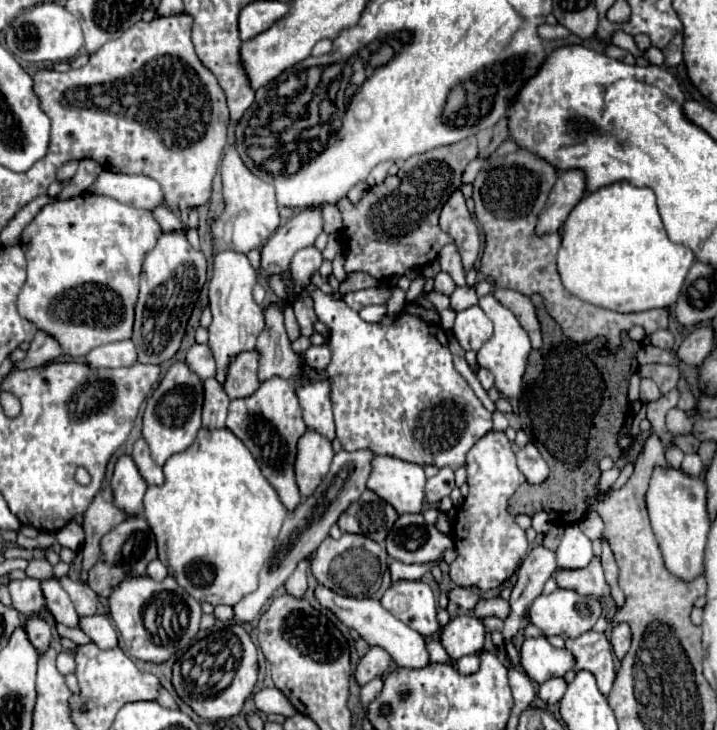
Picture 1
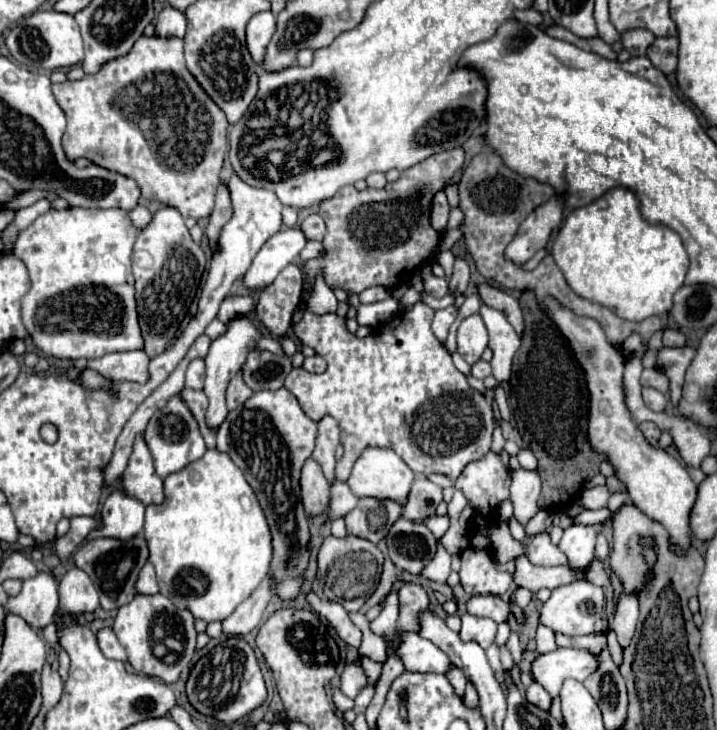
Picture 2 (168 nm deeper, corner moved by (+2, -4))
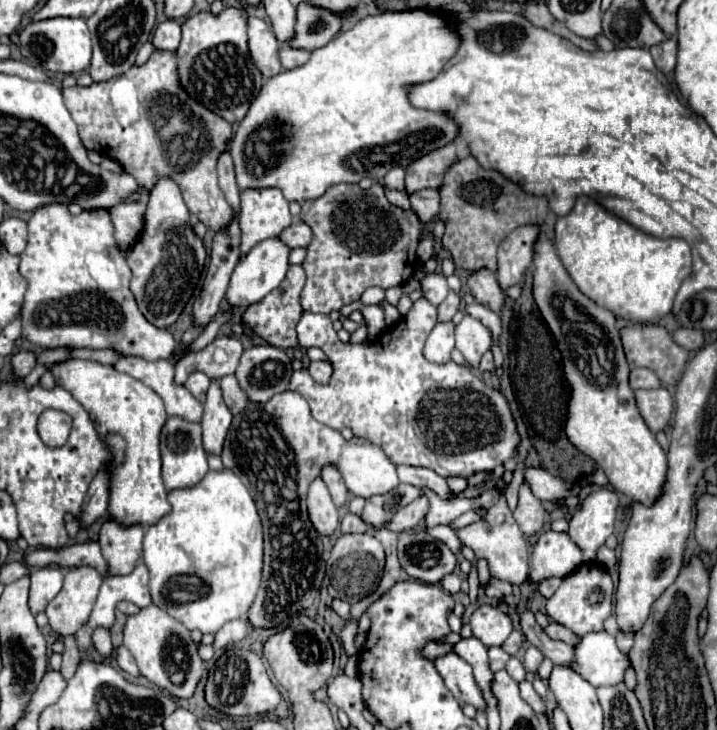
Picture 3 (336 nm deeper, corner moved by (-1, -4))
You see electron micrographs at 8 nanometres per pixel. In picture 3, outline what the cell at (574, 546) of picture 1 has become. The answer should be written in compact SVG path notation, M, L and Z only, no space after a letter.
M610 489L592 491L570 519L568 535L582 549L584 563L596 559L598 547L614 533L614 521L620 509L620 499Z

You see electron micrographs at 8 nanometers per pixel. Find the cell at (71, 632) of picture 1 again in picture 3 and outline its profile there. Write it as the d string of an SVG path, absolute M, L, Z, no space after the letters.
M42 567L30 573L32 587L30 587L30 609L32 613L40 613L46 605L58 595L62 589L62 573L56 567Z

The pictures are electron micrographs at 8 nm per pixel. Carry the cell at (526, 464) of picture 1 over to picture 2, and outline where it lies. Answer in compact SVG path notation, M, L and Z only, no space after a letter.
M529 469L513 471L513 483L511 483L513 517L521 525L527 525L529 519L537 513L539 493L541 493L541 477L537 471Z

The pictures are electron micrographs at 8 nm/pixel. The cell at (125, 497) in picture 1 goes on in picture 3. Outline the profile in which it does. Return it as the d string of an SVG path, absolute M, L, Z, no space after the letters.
M106 521L100 529L100 545L102 545L102 555L106 557L106 565L110 565L110 575L130 575L134 567L142 559L142 537L144 537L144 527L142 525L118 525L116 521Z

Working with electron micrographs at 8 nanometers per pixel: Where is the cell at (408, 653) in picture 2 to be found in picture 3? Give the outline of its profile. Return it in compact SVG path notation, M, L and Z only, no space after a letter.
M448 653L434 661L438 673L442 675L446 687L452 691L452 695L460 703L474 705L478 711L486 709L486 701L482 697L482 691L478 689L478 683L474 681L472 667L460 659L456 653Z

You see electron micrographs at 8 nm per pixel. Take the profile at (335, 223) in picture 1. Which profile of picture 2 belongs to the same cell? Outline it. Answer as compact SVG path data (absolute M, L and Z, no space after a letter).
M315 213L315 215L309 215L303 223L301 223L301 229L303 233L307 235L307 239L315 239L315 241L321 241L325 237L325 225L323 225L323 219Z

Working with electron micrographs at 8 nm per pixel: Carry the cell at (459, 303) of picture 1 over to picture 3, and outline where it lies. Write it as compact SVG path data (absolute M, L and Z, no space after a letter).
M438 323L432 333L426 339L426 347L424 347L424 357L430 363L448 363L450 361L450 353L454 349L454 323Z

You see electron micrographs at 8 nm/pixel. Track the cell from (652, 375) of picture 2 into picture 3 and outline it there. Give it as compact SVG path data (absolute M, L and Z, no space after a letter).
M632 369L630 371L630 387L632 389L656 389L662 383L650 369Z

